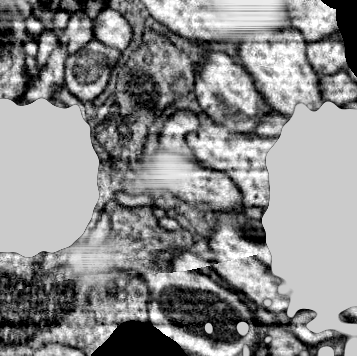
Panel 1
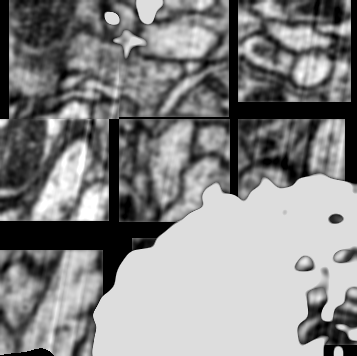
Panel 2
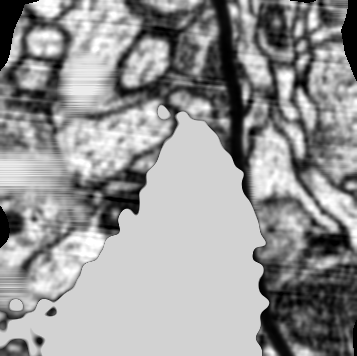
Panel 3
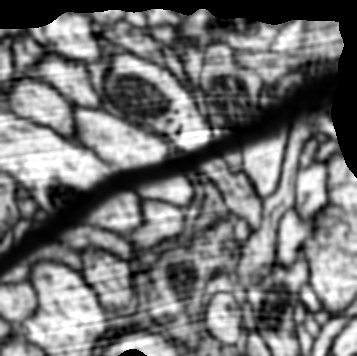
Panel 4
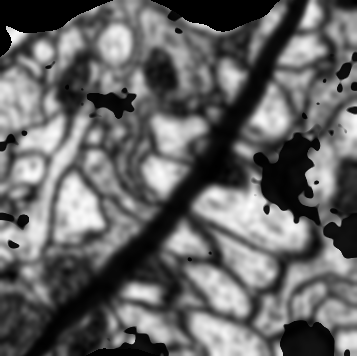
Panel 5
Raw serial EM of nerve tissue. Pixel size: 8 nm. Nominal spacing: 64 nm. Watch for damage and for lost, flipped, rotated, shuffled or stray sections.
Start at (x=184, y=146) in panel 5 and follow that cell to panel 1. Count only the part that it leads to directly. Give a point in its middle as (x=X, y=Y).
(x=172, y=138)

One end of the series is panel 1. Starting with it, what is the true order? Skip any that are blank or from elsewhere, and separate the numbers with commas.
1, 2, 3, 4, 5

